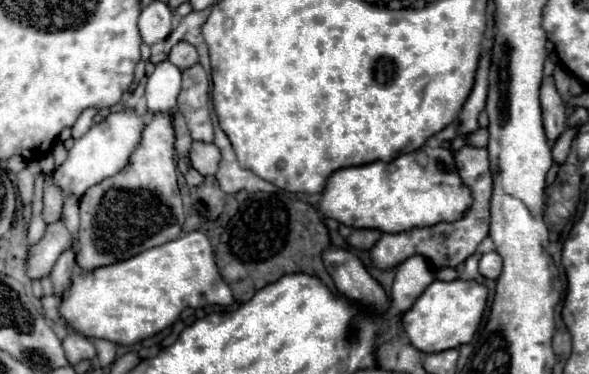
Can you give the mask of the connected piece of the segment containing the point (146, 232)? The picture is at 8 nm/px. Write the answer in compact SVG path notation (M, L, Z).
M168 113L148 119L142 141L128 165L114 177L90 187L80 199L80 251L76 263L84 271L130 259L146 249L174 241L184 225L184 209L176 183L174 129Z

